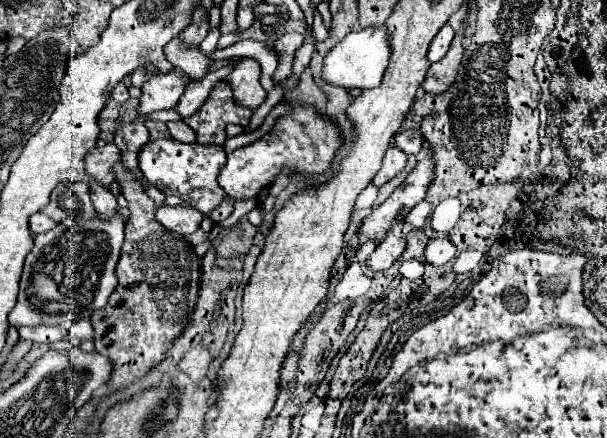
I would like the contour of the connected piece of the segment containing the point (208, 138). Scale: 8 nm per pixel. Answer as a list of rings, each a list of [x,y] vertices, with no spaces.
[[[218,82],[204,106],[190,118],[184,118],[184,124],[188,124],[196,132],[198,144],[224,144],[226,142],[226,126],[228,124],[240,124],[248,126],[252,112],[246,108],[240,108],[234,104],[232,90],[226,82]]]

